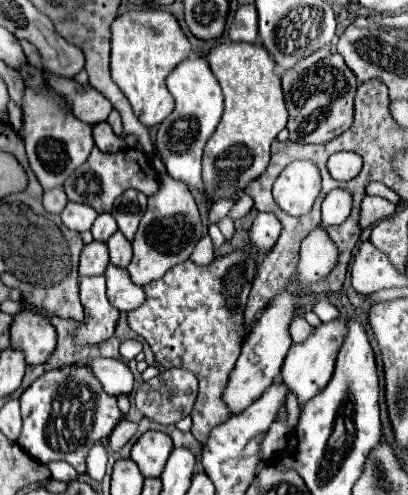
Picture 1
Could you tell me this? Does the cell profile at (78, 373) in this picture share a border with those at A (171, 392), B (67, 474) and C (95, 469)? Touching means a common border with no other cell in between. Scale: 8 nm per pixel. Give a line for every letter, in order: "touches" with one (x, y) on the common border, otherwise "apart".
A: apart
B: touches (68, 463)
C: touches (89, 451)

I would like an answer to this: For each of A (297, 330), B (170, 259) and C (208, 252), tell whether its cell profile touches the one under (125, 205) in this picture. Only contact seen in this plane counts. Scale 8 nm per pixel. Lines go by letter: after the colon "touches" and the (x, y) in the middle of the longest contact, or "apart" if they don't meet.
A: apart
B: touches (140, 218)
C: apart

